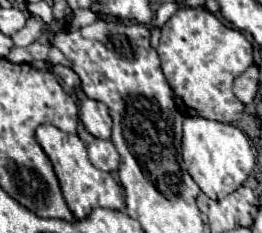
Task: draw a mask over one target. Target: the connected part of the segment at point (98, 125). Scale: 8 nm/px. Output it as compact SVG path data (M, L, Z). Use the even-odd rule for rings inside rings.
M85 98L85 100L81 102L79 118L81 118L83 128L85 128L91 136L109 140L109 134L111 134L111 116L109 116L107 106L103 106L101 102L95 102L95 100Z

